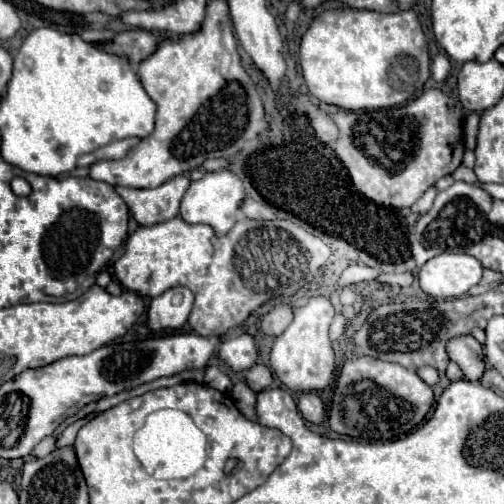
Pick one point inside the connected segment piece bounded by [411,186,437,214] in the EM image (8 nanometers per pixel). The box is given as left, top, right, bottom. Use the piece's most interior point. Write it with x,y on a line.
422,206

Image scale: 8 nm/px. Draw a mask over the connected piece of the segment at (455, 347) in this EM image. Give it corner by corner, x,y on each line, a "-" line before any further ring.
459,336
447,344
449,358
459,364
465,378
477,382
485,372
485,354
481,344
473,336

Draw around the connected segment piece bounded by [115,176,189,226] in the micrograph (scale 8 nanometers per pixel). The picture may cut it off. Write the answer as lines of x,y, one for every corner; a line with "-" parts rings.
175,176
169,182
151,188
151,190
137,190
117,186
115,190
125,200
131,216
139,226
153,226
167,222
179,214
179,202
189,188
187,176

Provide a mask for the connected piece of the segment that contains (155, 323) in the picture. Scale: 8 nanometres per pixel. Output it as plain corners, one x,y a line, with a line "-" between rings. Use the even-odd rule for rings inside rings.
175,286
151,300
147,310
147,326
153,332
177,330
187,322
193,306
193,294
185,286

